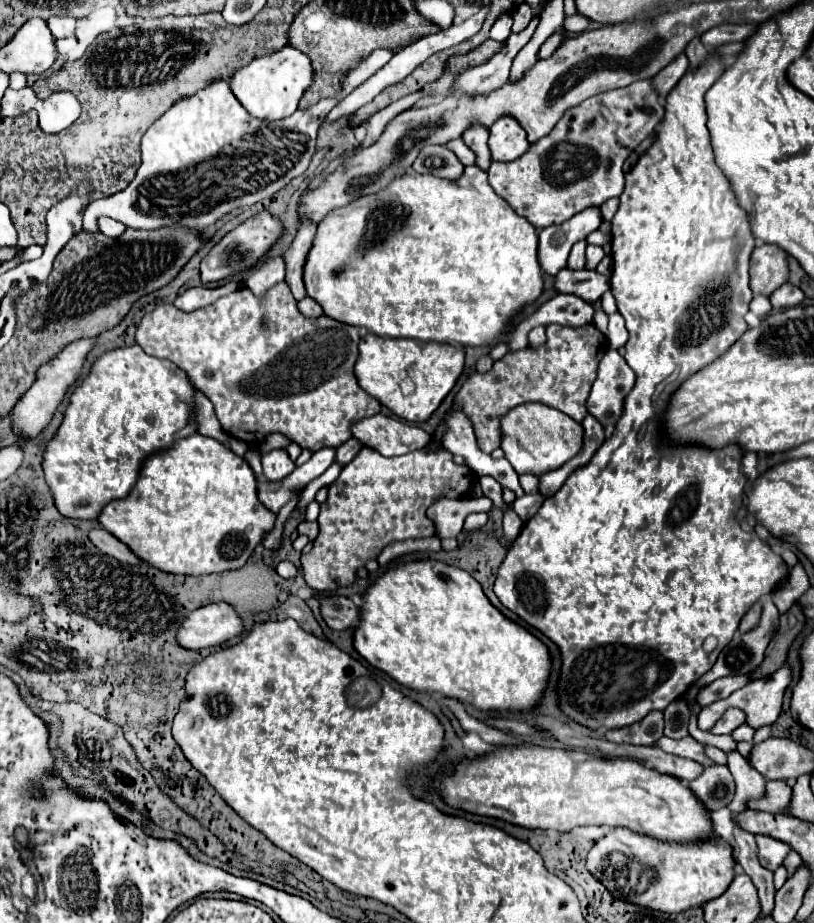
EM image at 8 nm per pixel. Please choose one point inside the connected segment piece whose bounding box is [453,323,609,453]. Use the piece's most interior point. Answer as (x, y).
(560, 374)

